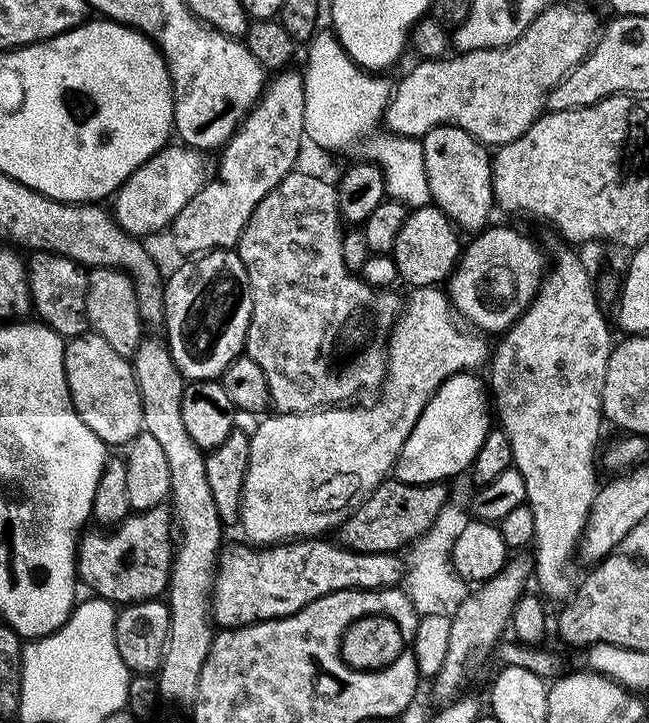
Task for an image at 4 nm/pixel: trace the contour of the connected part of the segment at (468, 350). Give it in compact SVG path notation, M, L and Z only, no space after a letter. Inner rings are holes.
M443 287L412 288L409 293L388 338L388 375L384 377L377 404L368 404L365 408L333 406L315 408L312 412L276 412L265 415L258 430L250 436L250 466L246 466L238 525L249 545L271 546L320 538L331 528L332 531L339 529L373 490L389 479L406 438L410 438L410 430L414 430L422 410L426 410L426 402L430 402L438 386L454 374L480 370L483 364L485 367L489 363L490 344L488 348L484 341L487 339L479 331L460 328L461 321Z

